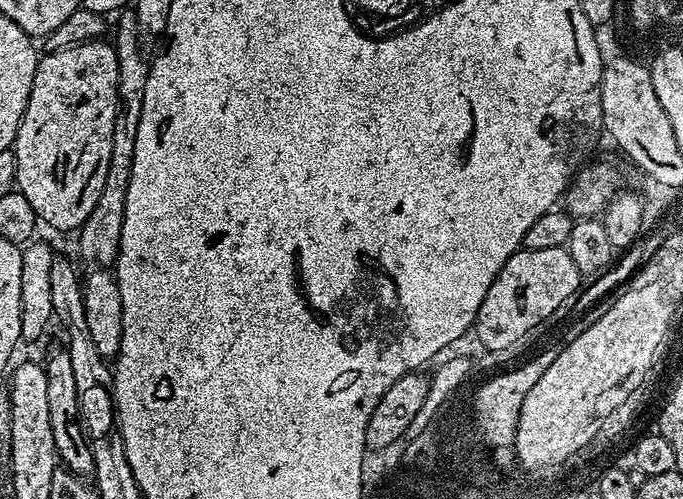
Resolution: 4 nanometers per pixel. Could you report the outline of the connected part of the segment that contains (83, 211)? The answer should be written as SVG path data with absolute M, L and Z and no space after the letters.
M107 39L87 40L84 44L71 44L69 48L63 48L57 52L41 55L36 61L36 73L30 90L30 98L26 110L22 114L22 122L18 126L14 151L16 153L16 188L26 196L32 205L37 221L49 224L60 232L68 232L79 229L86 222L90 210L98 206L98 198L102 194L102 186L106 186L106 170L110 170L110 146L114 138L114 122L116 121L116 109L120 103L118 94L118 54Z

